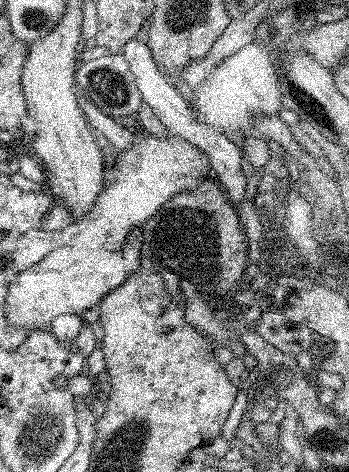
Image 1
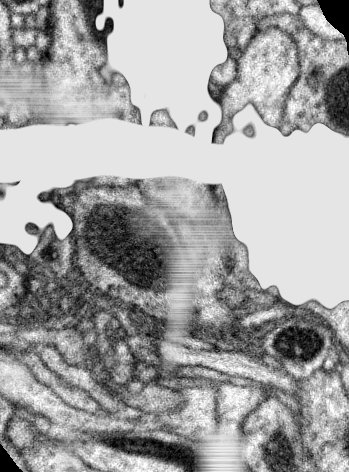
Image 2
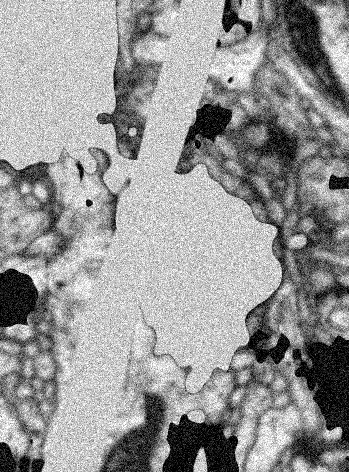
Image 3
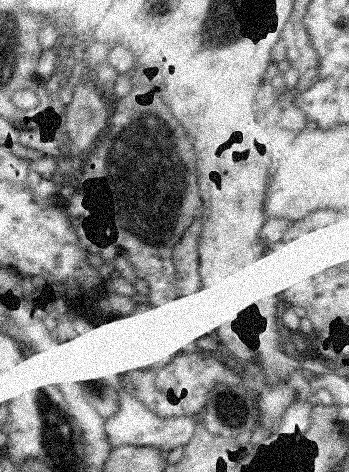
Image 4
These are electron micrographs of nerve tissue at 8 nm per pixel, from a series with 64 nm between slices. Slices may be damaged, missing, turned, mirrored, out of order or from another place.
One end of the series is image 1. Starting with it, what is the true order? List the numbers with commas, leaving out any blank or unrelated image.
1, 2, 3, 4

